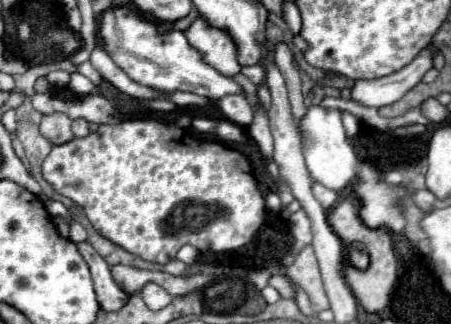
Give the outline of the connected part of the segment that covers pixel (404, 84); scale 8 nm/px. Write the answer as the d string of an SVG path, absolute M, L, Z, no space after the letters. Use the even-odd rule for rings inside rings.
M428 45L408 67L380 79L372 81L356 81L352 89L352 99L368 105L368 107L384 107L396 103L404 93L408 93L414 85L422 81L422 75L432 67L430 55L434 53L432 45Z

